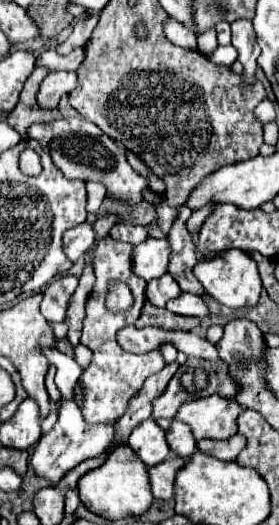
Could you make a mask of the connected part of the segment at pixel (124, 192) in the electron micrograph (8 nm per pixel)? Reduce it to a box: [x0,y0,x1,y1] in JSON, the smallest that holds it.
[27,116,149,208]

